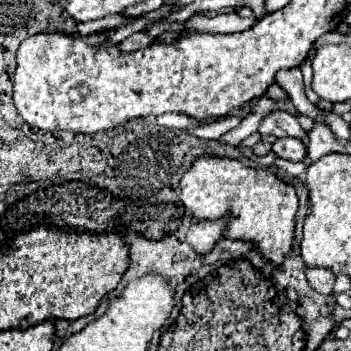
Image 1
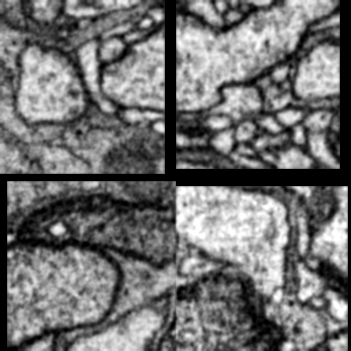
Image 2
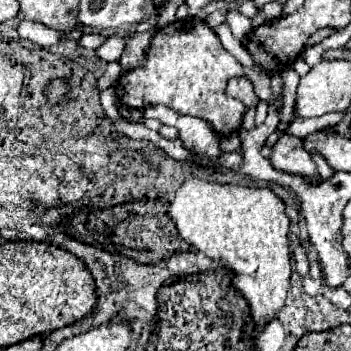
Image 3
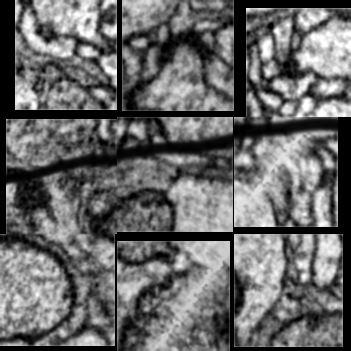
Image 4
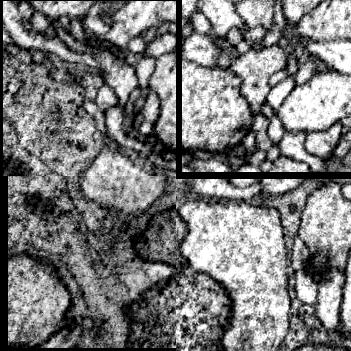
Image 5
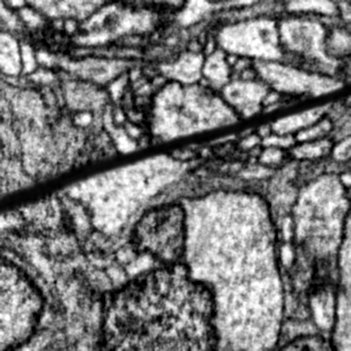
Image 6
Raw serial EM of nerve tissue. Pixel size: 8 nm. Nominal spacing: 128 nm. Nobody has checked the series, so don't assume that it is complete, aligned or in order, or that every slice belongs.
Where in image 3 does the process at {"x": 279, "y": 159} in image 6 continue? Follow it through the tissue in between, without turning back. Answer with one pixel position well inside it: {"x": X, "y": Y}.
{"x": 288, "y": 154}

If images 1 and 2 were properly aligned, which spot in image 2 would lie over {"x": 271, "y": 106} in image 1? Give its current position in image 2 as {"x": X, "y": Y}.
{"x": 260, "y": 99}

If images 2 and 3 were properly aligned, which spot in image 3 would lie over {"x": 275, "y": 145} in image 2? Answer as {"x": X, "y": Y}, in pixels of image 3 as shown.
{"x": 286, "y": 152}

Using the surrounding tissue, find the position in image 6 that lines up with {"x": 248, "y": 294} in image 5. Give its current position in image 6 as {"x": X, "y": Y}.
{"x": 243, "y": 278}

